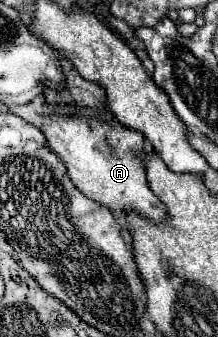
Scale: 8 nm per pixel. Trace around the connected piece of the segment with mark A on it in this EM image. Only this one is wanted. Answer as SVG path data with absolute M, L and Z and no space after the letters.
M45 118L41 130L49 142L49 148L65 162L73 184L85 192L91 200L101 202L109 210L117 210L123 216L129 212L139 214L151 222L163 222L167 210L161 200L151 192L145 178L145 144L143 136L125 126L113 128L109 122L95 118Z

